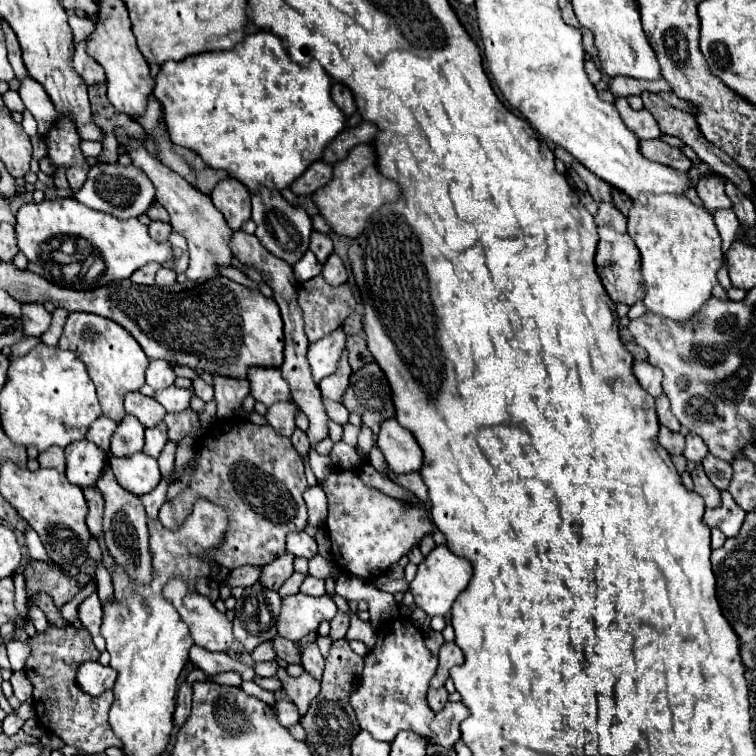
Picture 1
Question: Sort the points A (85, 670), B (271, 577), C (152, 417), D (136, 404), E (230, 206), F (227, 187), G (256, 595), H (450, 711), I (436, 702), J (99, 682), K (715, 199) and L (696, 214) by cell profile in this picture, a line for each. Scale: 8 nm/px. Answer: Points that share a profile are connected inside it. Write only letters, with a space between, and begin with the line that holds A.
A J
B
C D
E F
G
H
I
K
L

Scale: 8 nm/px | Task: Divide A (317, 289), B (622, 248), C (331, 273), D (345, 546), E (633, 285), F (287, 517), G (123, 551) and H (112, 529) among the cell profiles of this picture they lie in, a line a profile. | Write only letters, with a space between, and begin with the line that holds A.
A
B E
C
D
F
G H

